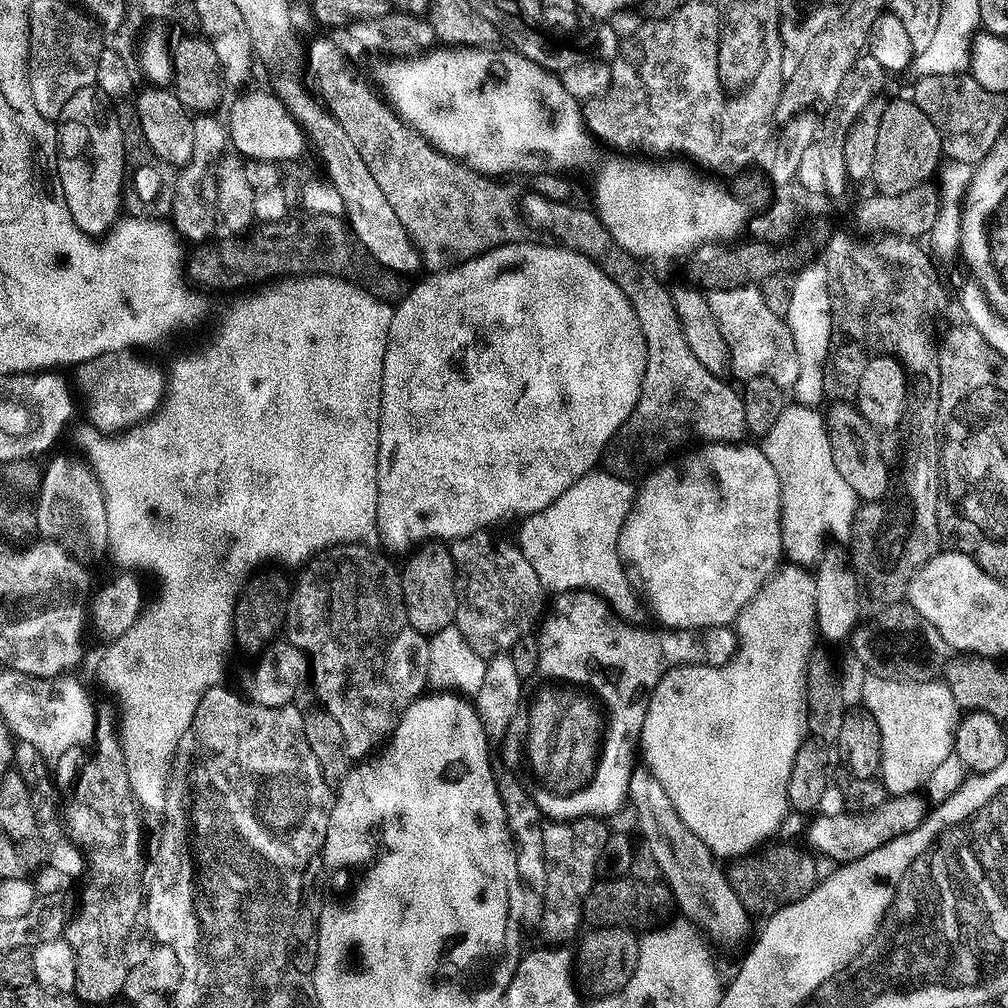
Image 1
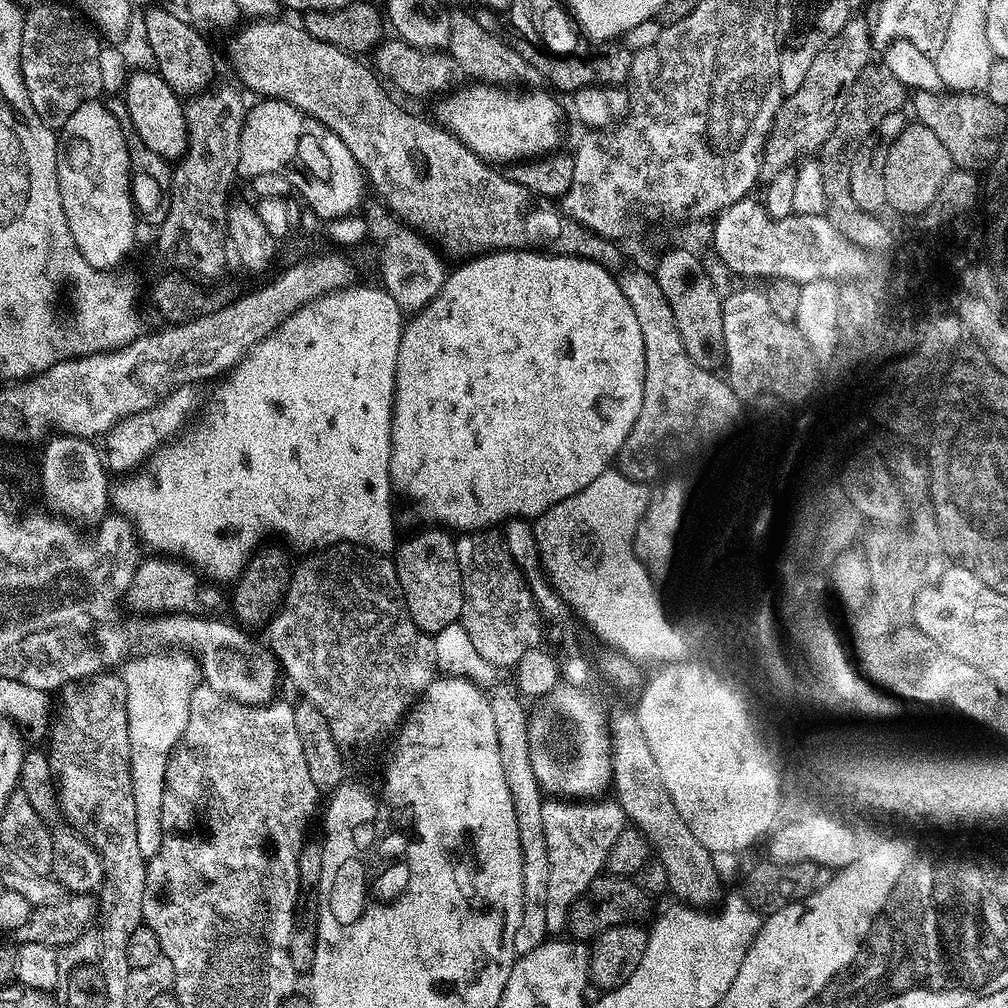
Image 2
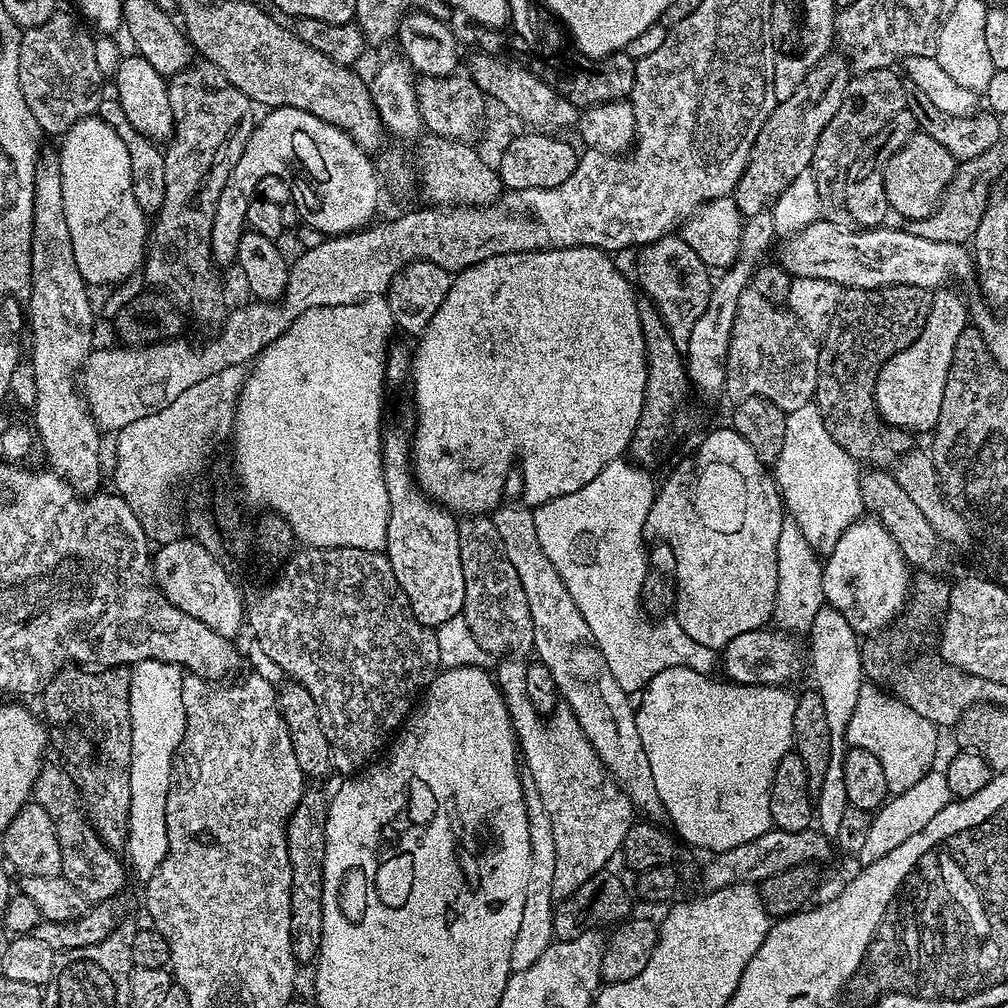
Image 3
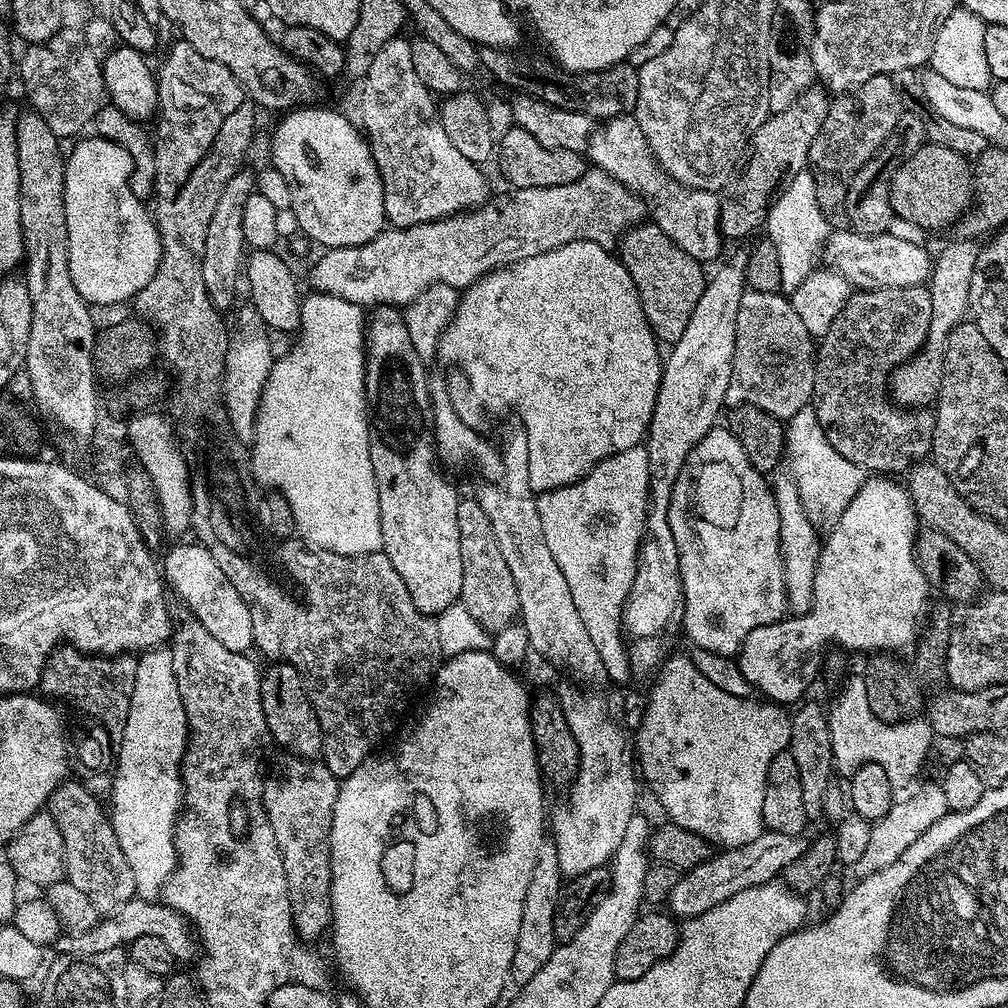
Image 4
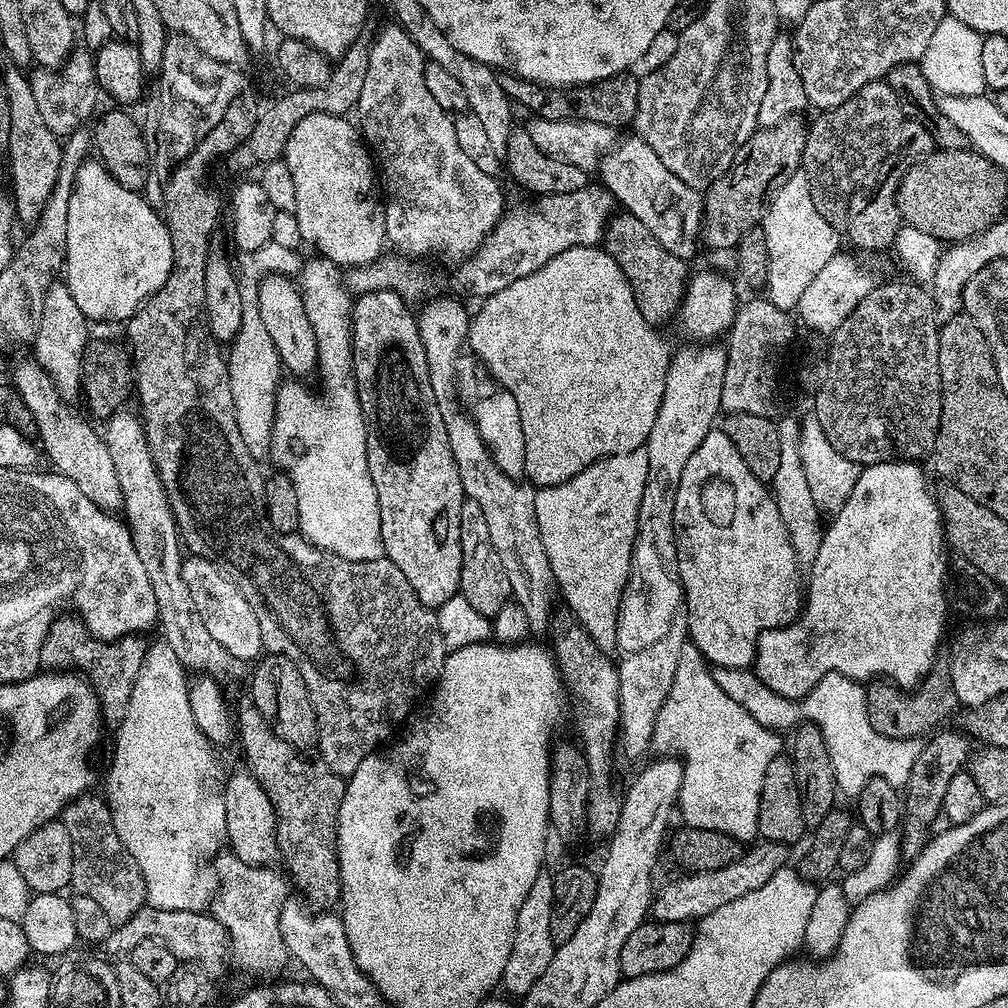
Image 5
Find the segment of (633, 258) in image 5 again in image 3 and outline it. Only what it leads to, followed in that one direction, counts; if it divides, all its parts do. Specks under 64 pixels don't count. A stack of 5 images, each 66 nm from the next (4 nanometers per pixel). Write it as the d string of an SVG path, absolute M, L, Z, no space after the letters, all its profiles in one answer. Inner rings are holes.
M669 234L658 238L652 244L645 244L635 253L636 280L635 283L644 287L647 299L658 310L668 327L670 338L676 347L687 349L690 342L690 330L694 330L694 322L702 318L706 306L710 302L710 294L714 283L713 273L694 254L690 246L686 246L683 235Z

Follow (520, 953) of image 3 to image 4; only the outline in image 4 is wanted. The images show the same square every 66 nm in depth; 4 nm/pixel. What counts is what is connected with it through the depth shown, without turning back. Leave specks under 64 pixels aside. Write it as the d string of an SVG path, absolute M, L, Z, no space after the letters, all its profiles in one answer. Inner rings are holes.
M546 842L540 847L538 862L534 862L534 875L530 878L530 886L526 889L526 902L522 902L522 926L518 926L518 946L514 950L511 979L522 986L546 966L550 954L557 946L554 934L554 910L560 901L562 877L558 866L558 854L555 843Z

